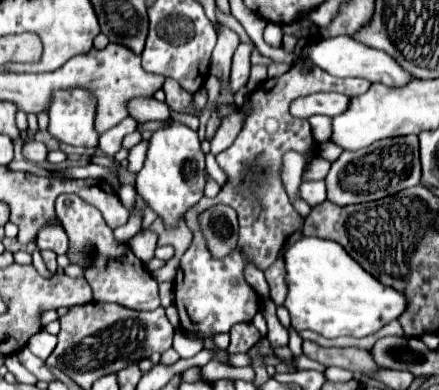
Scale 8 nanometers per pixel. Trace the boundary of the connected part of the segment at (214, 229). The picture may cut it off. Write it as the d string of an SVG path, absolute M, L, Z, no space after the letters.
M212 206L198 214L200 230L214 258L226 258L238 246L238 218L230 206Z

